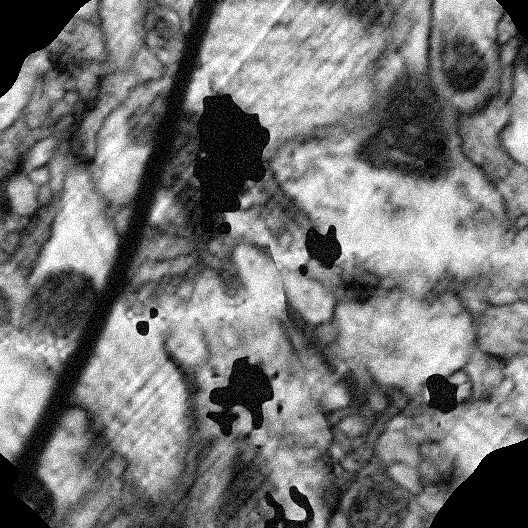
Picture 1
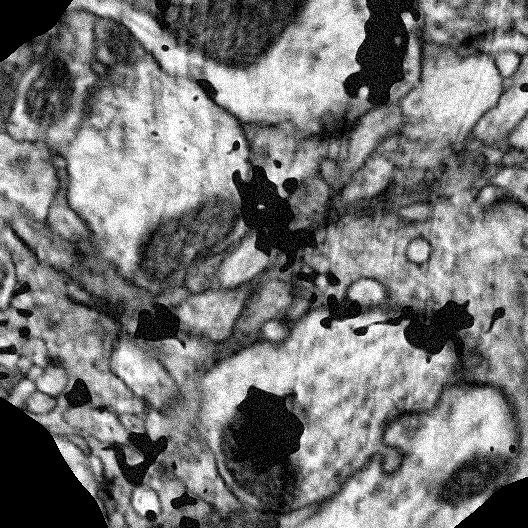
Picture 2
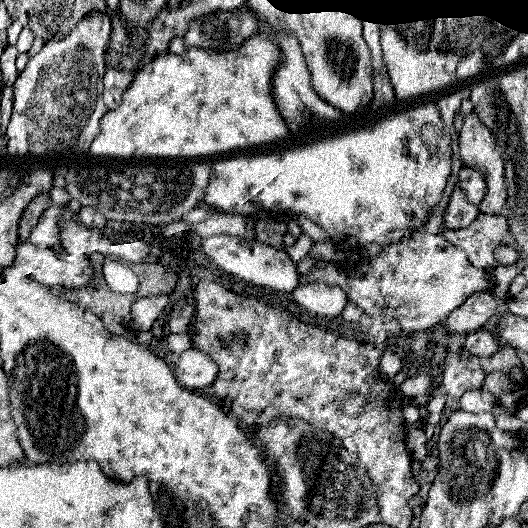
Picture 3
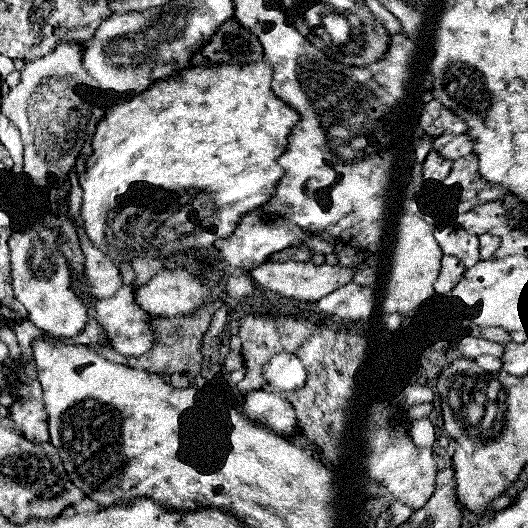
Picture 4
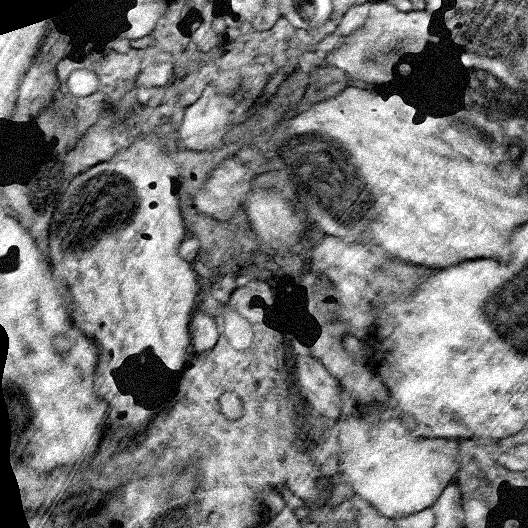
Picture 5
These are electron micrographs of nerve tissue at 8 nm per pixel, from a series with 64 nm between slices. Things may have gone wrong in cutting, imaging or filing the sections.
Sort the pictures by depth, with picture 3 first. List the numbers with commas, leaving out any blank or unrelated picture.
3, 1, 4, 5, 2

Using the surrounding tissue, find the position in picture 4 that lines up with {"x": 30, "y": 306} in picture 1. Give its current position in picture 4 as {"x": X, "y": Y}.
{"x": 65, "y": 449}

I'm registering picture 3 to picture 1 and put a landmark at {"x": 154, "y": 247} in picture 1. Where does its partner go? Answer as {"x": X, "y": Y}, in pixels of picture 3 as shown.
{"x": 146, "y": 284}

